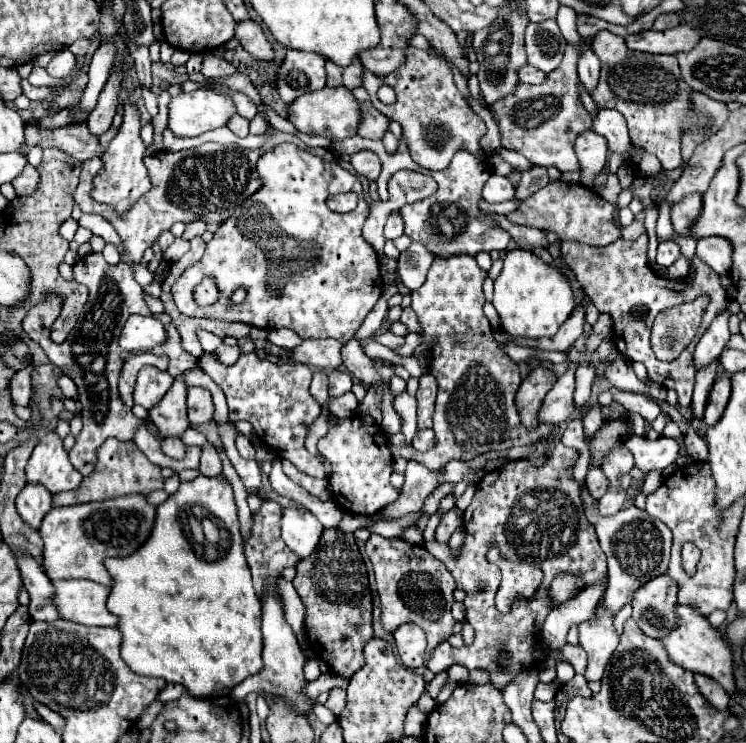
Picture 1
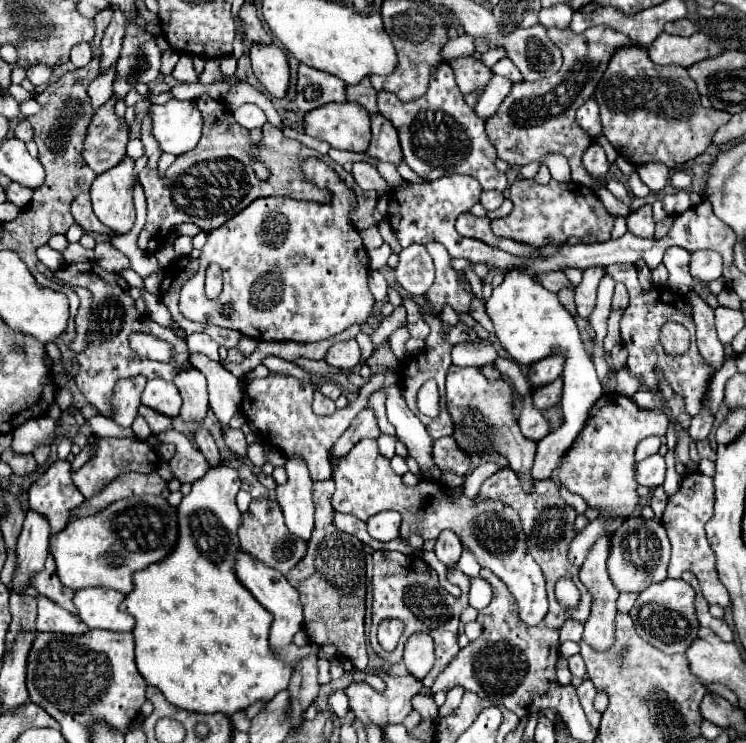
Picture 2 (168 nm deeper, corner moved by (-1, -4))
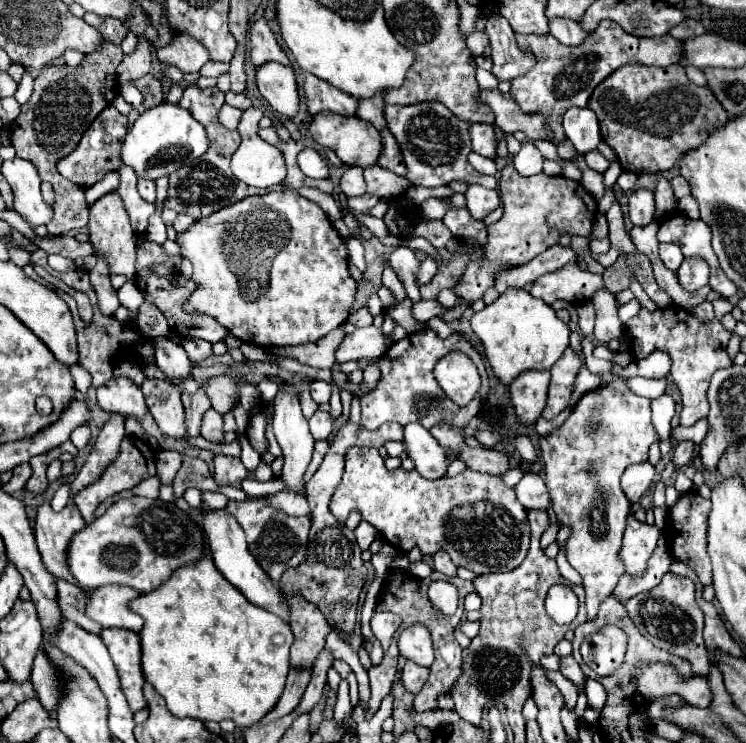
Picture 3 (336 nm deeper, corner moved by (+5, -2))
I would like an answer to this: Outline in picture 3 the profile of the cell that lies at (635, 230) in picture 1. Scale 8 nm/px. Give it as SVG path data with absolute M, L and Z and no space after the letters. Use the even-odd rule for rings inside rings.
M636 189L630 195L628 217L636 227L644 227L654 219L654 195L650 189Z

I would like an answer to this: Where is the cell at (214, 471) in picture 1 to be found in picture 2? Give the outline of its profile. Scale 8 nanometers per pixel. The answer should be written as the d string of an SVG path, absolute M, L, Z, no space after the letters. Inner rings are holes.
M198 427L196 433L194 433L194 441L198 445L198 449L206 455L206 459L210 461L210 465L220 465L220 453L218 453L218 447L214 443L214 437L210 435L210 431L206 427Z

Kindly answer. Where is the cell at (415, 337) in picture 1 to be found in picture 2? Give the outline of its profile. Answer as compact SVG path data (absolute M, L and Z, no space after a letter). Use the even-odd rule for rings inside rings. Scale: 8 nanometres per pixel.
M388 371L374 375L374 377L370 379L370 383L364 385L364 387L360 389L360 395L356 397L354 403L350 403L348 407L336 411L336 413L330 415L330 417L318 417L318 415L312 413L312 395L314 395L314 385L308 385L308 383L296 379L296 377L286 377L286 375L270 375L270 377L266 377L266 379L252 379L252 381L246 381L246 385L244 385L242 415L252 423L252 427L258 431L258 435L264 437L264 439L262 439L264 443L268 443L268 445L272 445L272 447L284 451L286 455L302 455L302 457L306 459L306 463L308 463L310 477L312 477L314 481L330 479L330 475L332 475L332 467L330 467L330 459L328 459L328 455L330 455L332 445L334 445L334 443L340 439L340 435L348 429L350 421L358 415L358 411L362 411L362 409L366 407L370 393L374 393L374 391L378 391L378 389L382 387L382 381L384 381L384 375L386 375L386 373L388 373Z

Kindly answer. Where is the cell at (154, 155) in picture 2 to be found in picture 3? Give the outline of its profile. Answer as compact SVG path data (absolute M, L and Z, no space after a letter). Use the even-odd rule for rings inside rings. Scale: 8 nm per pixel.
M138 177L138 193L146 201L156 201L156 185L154 185L154 181L146 179L146 177Z

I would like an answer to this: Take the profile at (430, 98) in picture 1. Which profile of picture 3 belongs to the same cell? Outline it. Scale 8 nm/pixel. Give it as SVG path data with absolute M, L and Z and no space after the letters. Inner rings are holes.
M424 101L416 105L386 105L384 107L386 125L396 137L404 163L406 163L406 179L412 185L422 187L440 187L448 185L454 179L466 181L468 185L482 185L488 189L496 189L496 177L478 173L470 163L468 155L472 151L470 143L470 123L460 119L458 115L452 115L452 111L438 101Z

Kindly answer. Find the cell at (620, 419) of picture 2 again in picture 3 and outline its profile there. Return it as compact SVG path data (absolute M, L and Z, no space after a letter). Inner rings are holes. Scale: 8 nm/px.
M624 377L586 393L564 425L540 441L552 509L560 525L572 527L566 557L582 575L588 621L596 619L600 603L612 595L624 573L618 551L626 519L632 513L632 501L624 495L620 477L628 465L648 459L648 447L654 441L658 439L650 421L650 399L634 395Z

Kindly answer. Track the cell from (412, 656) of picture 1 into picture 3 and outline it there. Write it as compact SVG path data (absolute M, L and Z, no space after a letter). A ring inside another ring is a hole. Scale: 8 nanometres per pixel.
M412 625L412 627L404 629L398 639L398 649L400 649L402 657L406 657L422 667L430 667L434 661L432 639L430 639L430 633L426 627Z

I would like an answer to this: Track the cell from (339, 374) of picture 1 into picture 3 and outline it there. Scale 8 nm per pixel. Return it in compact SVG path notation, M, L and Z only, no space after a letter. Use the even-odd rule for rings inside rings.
M312 381L310 393L312 393L312 399L314 399L318 405L330 401L330 385L324 383L324 381Z

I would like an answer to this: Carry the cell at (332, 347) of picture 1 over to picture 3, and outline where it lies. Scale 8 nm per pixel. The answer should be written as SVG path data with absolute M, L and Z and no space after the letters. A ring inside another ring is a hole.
M374 325L356 329L354 333L346 335L344 341L340 343L340 347L336 351L336 363L380 357L380 355L384 355L388 345L390 345L390 339L386 335L382 335L382 331Z

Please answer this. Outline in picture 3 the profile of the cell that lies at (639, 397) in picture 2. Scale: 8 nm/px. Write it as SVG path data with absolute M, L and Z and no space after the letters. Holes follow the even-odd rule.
M660 395L658 399L652 399L652 423L656 433L660 435L660 441L670 441L672 417L674 417L674 401L670 395Z

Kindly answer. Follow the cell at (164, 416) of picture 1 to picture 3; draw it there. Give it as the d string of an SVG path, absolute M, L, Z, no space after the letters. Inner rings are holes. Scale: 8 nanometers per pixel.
M112 377L106 385L96 389L96 399L98 407L112 413L122 413L122 415L134 415L142 419L148 413L148 407L144 403L142 391L124 377Z

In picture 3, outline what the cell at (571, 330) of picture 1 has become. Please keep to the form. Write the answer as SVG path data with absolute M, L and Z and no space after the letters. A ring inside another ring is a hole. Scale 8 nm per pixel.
M524 371L508 387L514 409L522 423L536 423L546 403L550 371Z

